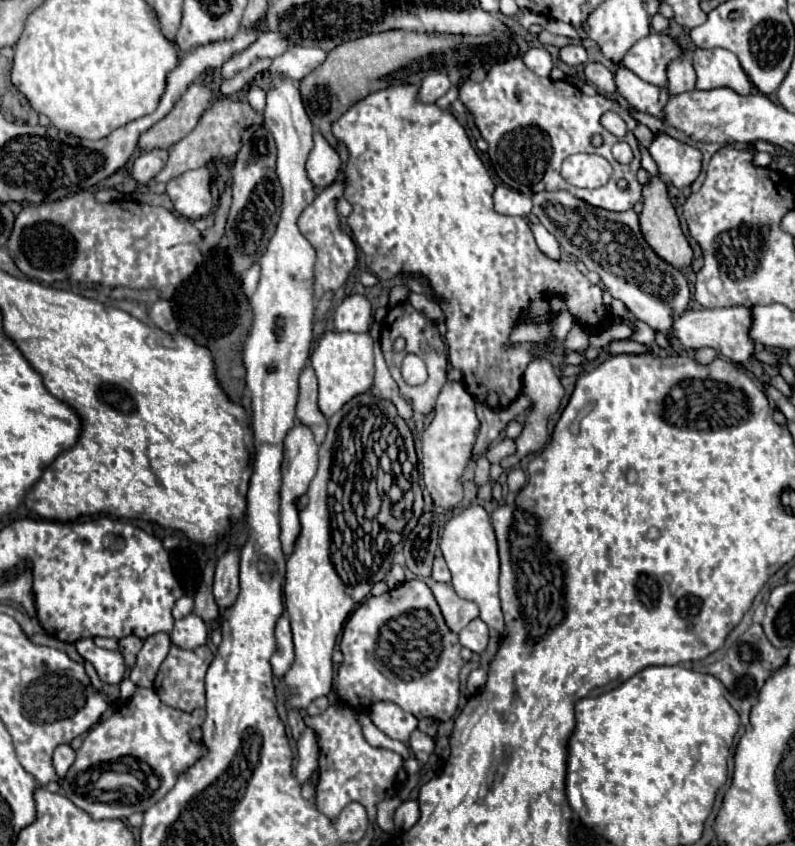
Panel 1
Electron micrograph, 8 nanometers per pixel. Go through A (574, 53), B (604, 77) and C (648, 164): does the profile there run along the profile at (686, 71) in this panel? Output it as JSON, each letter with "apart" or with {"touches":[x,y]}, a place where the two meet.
{"A":"apart","B":"apart","C":"apart"}

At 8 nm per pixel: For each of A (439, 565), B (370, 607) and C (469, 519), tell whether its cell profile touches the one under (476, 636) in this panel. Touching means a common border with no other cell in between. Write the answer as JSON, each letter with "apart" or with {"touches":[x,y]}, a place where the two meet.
{"A":"apart","B":{"touches":[459,640]},"C":{"touches":[486,625]}}

